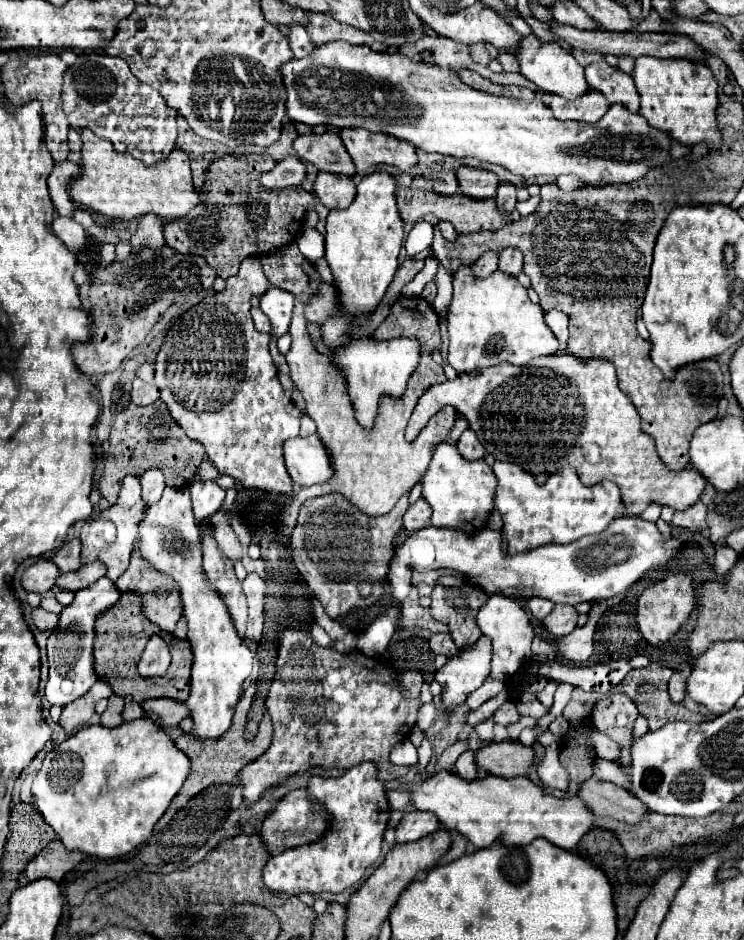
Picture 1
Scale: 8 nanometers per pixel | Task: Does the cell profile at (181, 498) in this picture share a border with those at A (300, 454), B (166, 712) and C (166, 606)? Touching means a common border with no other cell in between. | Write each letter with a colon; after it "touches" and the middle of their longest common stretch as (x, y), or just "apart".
A: apart
B: touches (188, 708)
C: touches (163, 574)

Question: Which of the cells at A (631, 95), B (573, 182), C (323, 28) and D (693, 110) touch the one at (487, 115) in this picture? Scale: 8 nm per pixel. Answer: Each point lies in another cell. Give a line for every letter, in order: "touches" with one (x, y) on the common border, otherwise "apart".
A: touches (626, 107)
B: touches (575, 176)
C: touches (352, 44)
D: touches (649, 123)

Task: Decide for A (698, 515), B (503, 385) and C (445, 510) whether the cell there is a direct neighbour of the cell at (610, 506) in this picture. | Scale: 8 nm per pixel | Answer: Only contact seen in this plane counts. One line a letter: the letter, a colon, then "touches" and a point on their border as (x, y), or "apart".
A: apart
B: touches (595, 483)
C: touches (496, 486)

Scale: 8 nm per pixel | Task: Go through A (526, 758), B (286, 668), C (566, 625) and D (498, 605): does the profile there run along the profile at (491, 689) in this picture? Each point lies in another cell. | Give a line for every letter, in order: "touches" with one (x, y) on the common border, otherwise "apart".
A: apart
B: apart
C: apart
D: touches (497, 678)

